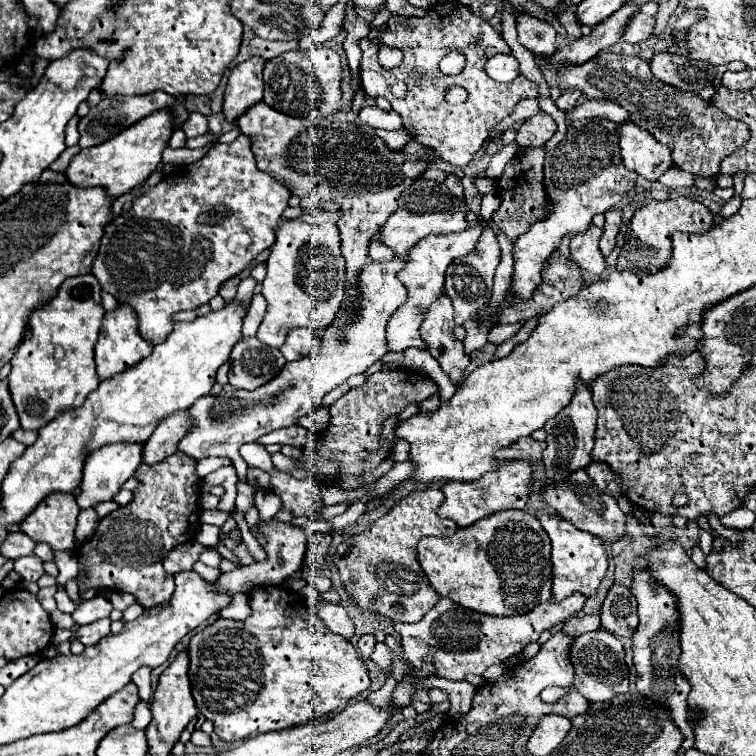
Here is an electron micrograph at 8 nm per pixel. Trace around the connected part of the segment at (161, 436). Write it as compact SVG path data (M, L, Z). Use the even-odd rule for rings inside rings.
M175 412L169 420L163 420L153 436L145 442L143 448L143 464L157 464L167 456L177 452L177 440L185 436L185 428L189 428L189 412Z

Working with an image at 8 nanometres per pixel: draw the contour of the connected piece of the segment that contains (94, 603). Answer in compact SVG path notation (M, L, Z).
M95 596L91 600L83 600L75 612L73 612L73 620L81 626L81 624L89 624L101 618L109 618L113 606L105 596Z

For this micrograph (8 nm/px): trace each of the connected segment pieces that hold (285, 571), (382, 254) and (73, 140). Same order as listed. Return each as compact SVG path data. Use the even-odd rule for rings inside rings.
M271 518L267 522L259 522L257 528L259 528L257 542L267 552L267 558L263 562L251 564L249 570L233 570L229 574L221 574L219 586L227 588L233 594L243 592L243 584L247 584L247 582L253 582L253 584L281 584L287 576L295 574L303 566L305 552L307 552L307 534L305 534L305 528L293 526L289 522L287 524L285 522L277 522L275 518Z
M371 240L371 244L369 244L369 258L373 260L373 262L381 262L381 260L391 260L395 254L391 252L391 248L387 248L387 246L383 246L381 242L377 242L377 240Z
M73 116L67 124L67 138L65 144L67 146L75 146L79 142L79 132L77 132L77 124L79 124L79 116Z

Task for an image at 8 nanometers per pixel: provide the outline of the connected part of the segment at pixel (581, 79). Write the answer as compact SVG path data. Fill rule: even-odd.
M599 54L595 60L569 68L551 66L547 56L543 56L537 58L537 64L541 66L549 86L557 86L561 90L575 86L589 98L597 98L599 90L601 98L613 100L625 108L629 112L629 120L653 134L657 142L669 146L673 150L675 166L691 172L693 176L715 178L719 174L721 160L749 142L749 128L745 122L727 116L711 102L701 100L699 94L683 92L657 80L649 68L649 62L639 56Z

